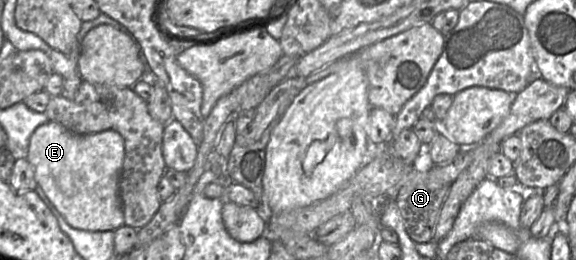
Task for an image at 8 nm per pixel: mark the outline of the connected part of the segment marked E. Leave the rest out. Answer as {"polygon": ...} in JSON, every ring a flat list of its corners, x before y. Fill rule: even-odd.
{"polygon":[[49,120,32,133,26,158,34,169,37,184,70,226,87,231,115,231,125,224,119,196,124,154,124,139,114,130,76,134]]}

